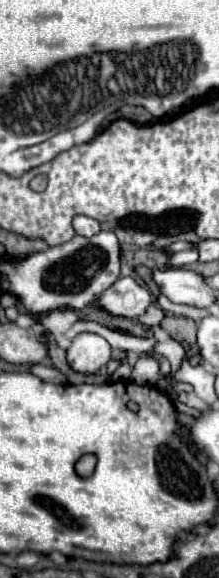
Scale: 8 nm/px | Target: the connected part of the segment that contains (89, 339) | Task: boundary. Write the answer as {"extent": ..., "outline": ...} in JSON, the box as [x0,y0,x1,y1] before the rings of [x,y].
{"extent":[68,334,112,374],"outline":[[[78,334],[68,348],[68,364],[80,374],[92,374],[110,362],[112,348],[98,334]]]}

